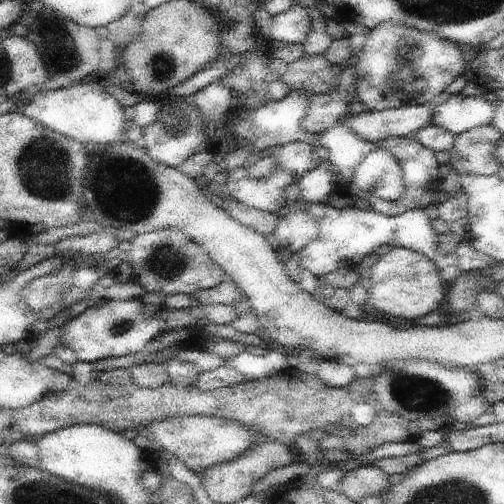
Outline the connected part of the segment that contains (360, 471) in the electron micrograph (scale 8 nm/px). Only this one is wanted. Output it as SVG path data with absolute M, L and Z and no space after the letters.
M360 466L352 472L347 472L340 482L340 491L346 497L358 503L367 495L372 495L390 489L388 476L377 467Z

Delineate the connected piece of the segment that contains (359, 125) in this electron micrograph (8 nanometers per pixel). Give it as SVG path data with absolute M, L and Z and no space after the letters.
M406 105L383 111L364 110L356 116L346 114L340 124L369 142L384 141L389 137L412 137L432 124L434 112L429 105Z

